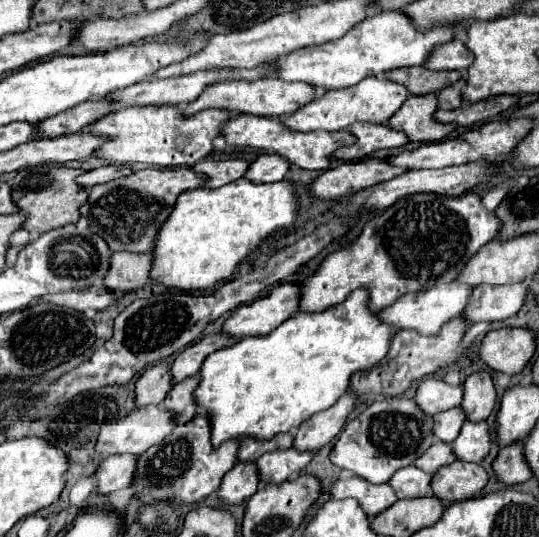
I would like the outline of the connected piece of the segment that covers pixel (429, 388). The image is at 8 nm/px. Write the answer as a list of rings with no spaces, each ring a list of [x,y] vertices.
[[[425,378],[419,382],[415,392],[415,404],[423,414],[435,416],[439,412],[457,408],[463,398],[461,386],[449,386],[439,378]]]

